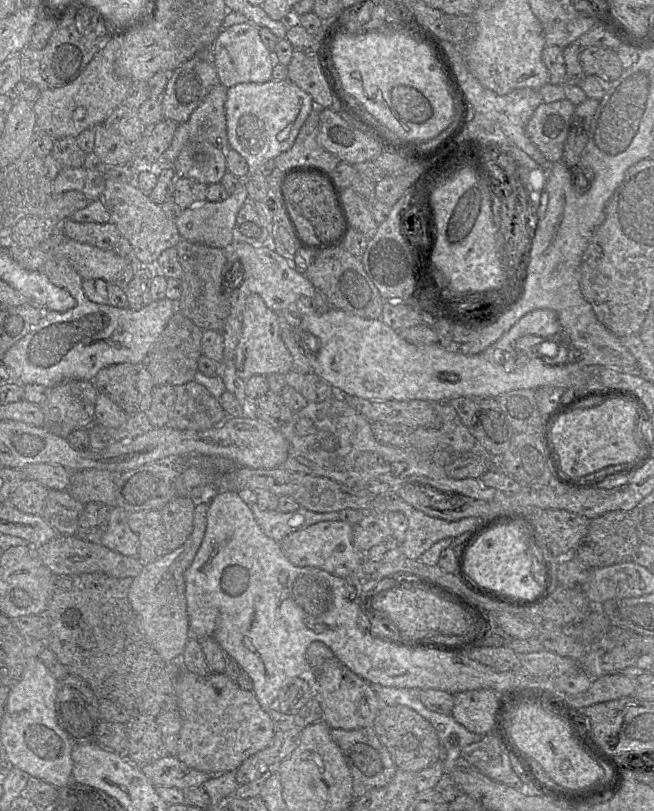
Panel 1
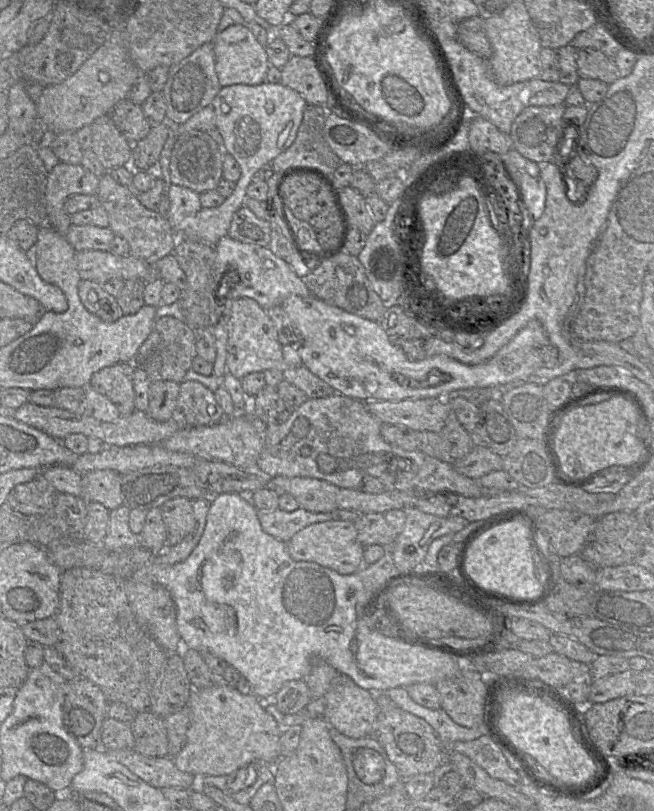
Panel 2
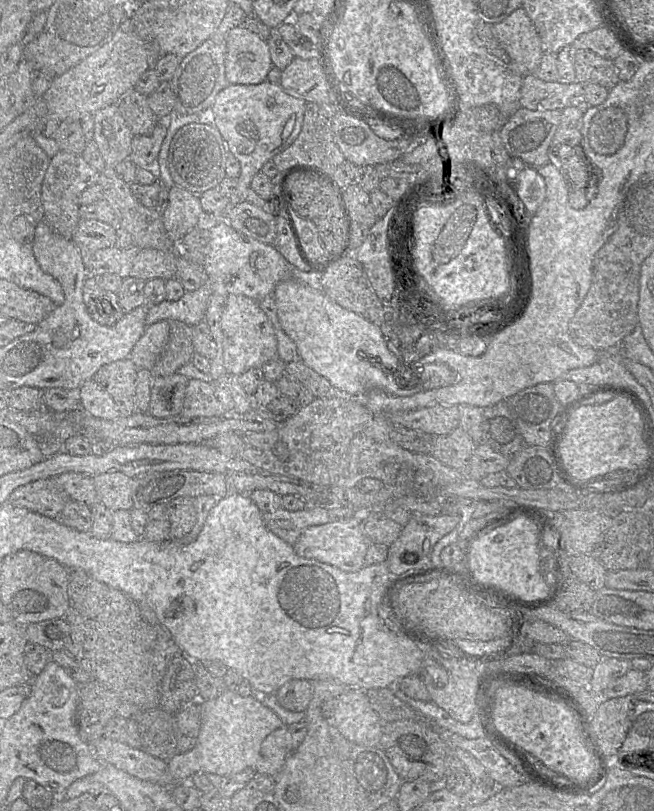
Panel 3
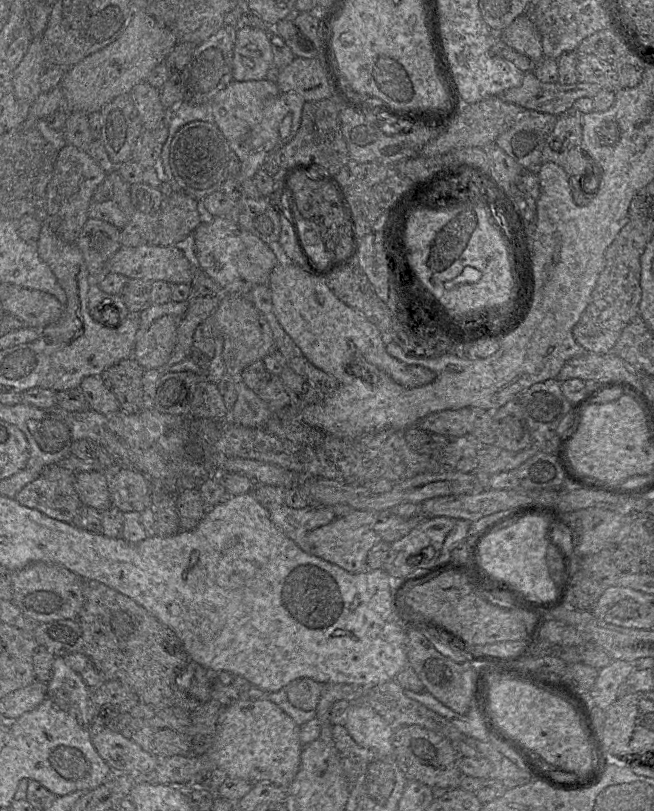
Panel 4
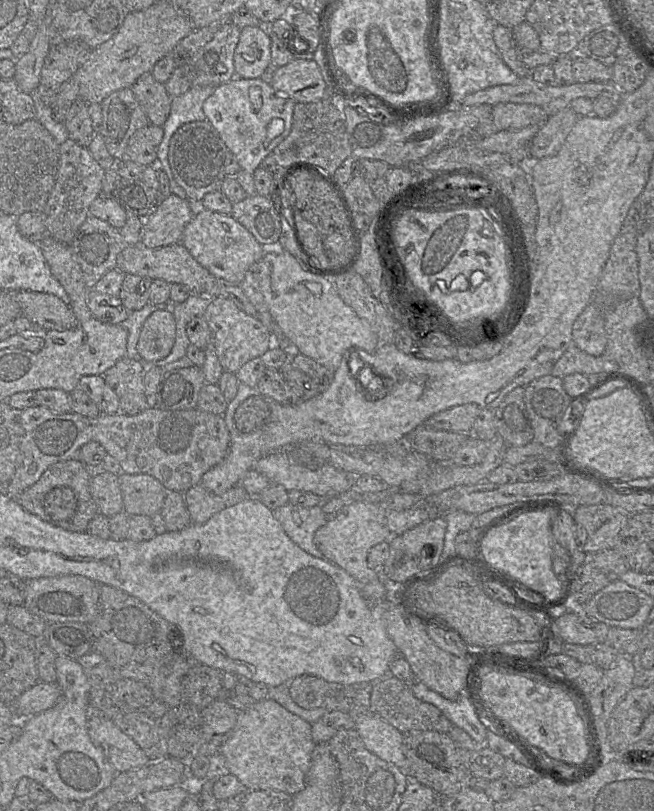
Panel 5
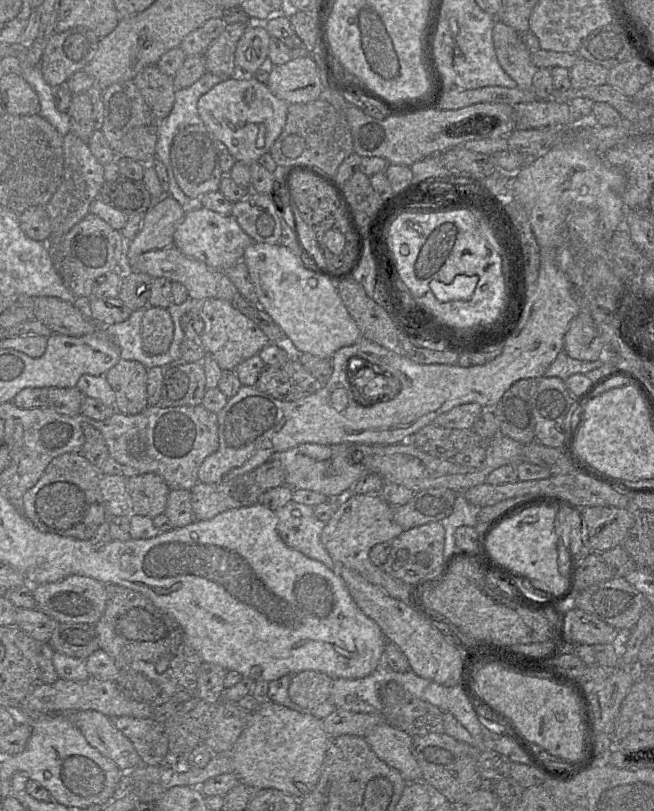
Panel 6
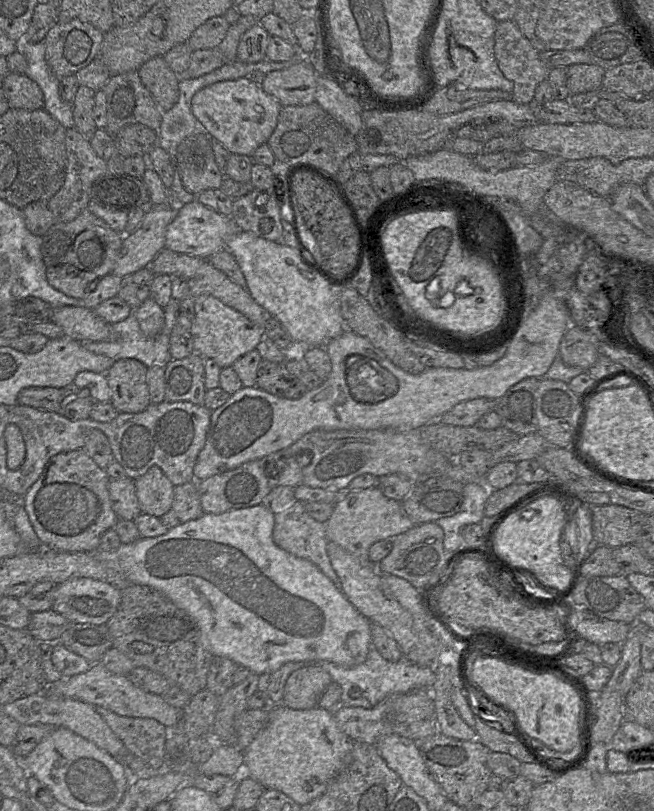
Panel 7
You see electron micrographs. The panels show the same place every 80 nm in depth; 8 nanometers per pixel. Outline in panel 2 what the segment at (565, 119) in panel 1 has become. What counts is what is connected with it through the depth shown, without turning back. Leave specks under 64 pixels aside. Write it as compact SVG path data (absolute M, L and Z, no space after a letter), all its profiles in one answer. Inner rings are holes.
M566 104L527 106L512 123L512 147L537 163L554 160L555 147L563 132Z

